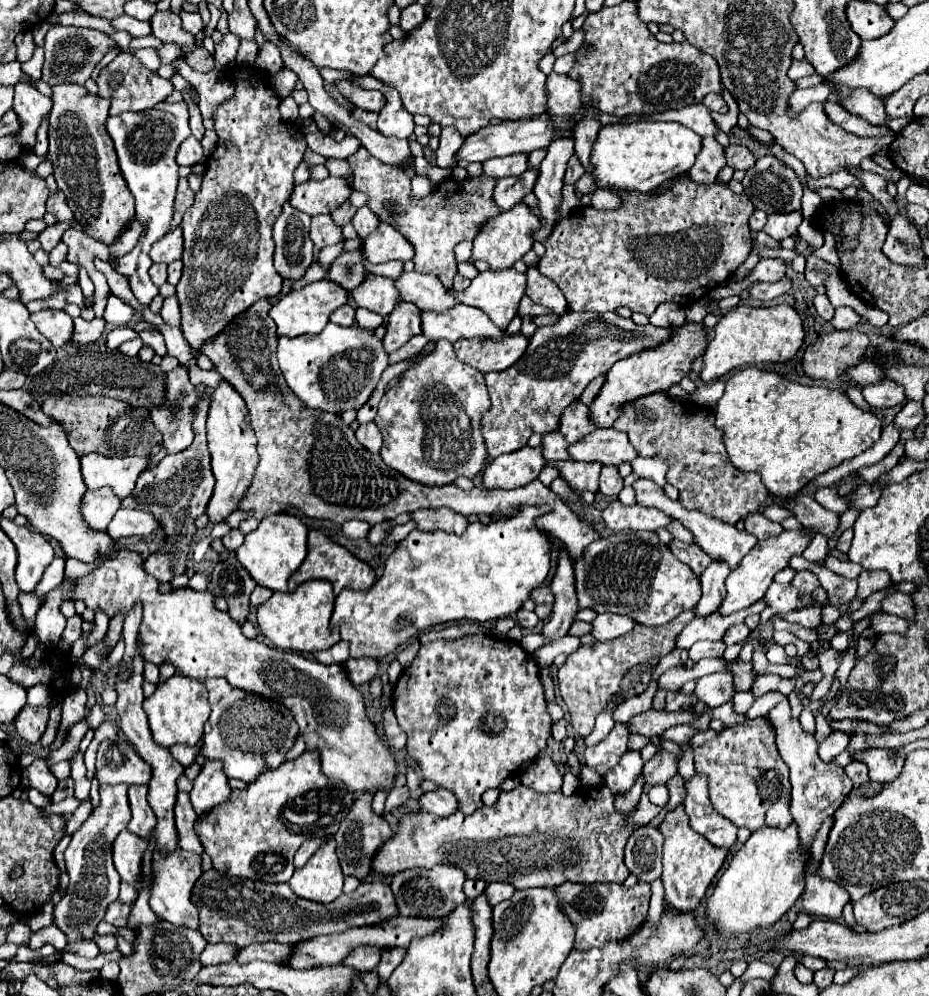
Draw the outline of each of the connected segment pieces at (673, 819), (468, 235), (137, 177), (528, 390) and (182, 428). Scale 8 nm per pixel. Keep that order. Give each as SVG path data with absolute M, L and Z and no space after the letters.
M678 805L674 811L666 813L664 821L660 823L660 833L664 835L662 883L664 883L664 891L666 891L666 903L678 911L692 911L700 905L708 885L712 883L714 875L720 871L720 867L728 855L728 849L714 847L702 835L698 835L688 825L688 815L682 805Z
M360 147L354 155L348 157L348 163L354 171L354 189L366 193L368 207L378 215L380 221L396 227L414 247L414 271L436 275L446 289L452 287L452 279L456 271L454 247L464 239L474 239L484 221L496 217L500 209L496 209L492 199L492 189L496 179L488 175L466 177L466 179L444 179L444 185L432 191L426 197L412 197L410 177L404 169L388 167L380 163L380 159L368 155L366 147Z
M158 103L154 109L140 111L140 113L124 113L116 117L108 117L106 129L114 141L116 153L118 153L118 165L122 171L122 177L130 189L130 193L136 199L136 215L134 219L142 223L144 231L136 243L136 247L118 259L116 271L122 275L128 275L130 289L134 297L142 305L150 305L154 295L158 295L158 287L148 277L148 269L152 265L148 251L154 241L162 239L162 235L168 233L170 221L172 221L172 205L176 197L178 187L178 165L176 165L176 151L180 143L190 135L188 127L188 109L180 103Z
M570 311L562 315L556 325L538 327L518 363L506 371L484 375L492 401L482 425L488 457L496 459L498 455L518 451L534 433L544 435L554 431L564 407L578 399L594 377L608 373L616 361L648 347L656 347L668 339L670 329L654 327L650 323L636 325L632 319L622 319L616 313Z
M178 365L176 369L172 369L168 373L166 379L166 393L164 393L164 403L160 407L152 407L150 409L150 417L152 423L156 425L156 429L160 429L162 437L164 437L164 447L168 453L178 453L182 449L186 449L192 439L194 439L194 431L192 431L192 419L196 415L196 403L198 403L198 389L190 383L188 379L188 371Z

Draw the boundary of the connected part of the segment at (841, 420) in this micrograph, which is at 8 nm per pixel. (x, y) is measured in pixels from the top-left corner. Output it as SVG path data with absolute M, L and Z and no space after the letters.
M754 367L726 381L724 395L716 403L716 427L724 431L732 465L760 473L762 483L776 497L796 495L816 475L864 453L882 431L874 411L856 407L844 391L800 385Z

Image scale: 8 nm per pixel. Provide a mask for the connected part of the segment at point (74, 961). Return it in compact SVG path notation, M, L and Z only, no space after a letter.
M114 950L113 952L110 952L106 955L98 955L93 959L87 959L70 952L65 952L60 961L78 970L90 971L100 970L106 962L119 962L122 957L123 954L118 950Z

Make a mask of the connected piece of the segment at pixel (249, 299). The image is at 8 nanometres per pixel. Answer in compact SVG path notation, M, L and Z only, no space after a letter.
M230 65L224 77L234 83L234 95L220 103L212 115L214 131L218 133L218 145L206 161L206 171L202 177L200 191L194 203L182 217L184 233L184 255L182 255L182 277L176 285L176 297L180 303L180 329L188 345L192 347L194 359L202 353L200 343L204 339L214 339L224 331L224 327L258 299L272 299L282 291L282 277L272 265L274 241L272 227L280 217L282 205L290 199L294 189L294 169L304 157L306 139L298 125L286 123L280 117L278 105L280 97L272 89L270 77L260 75L254 67Z

